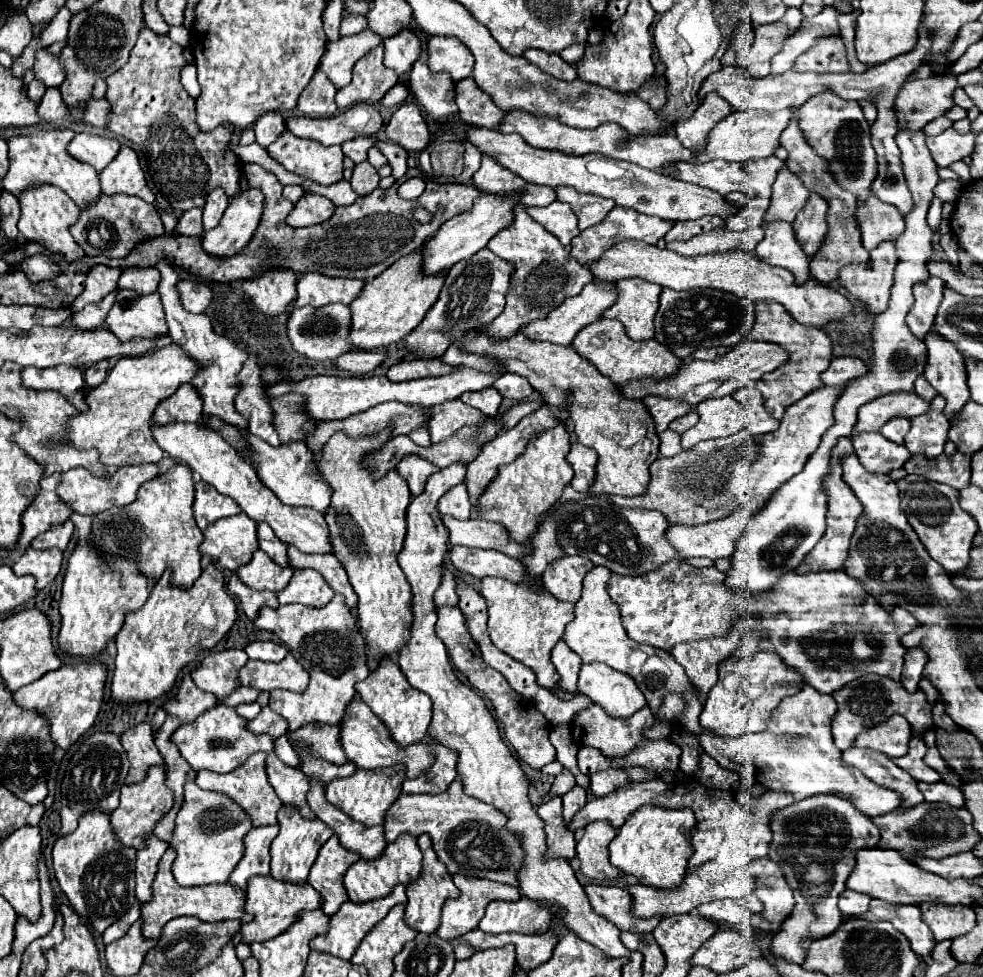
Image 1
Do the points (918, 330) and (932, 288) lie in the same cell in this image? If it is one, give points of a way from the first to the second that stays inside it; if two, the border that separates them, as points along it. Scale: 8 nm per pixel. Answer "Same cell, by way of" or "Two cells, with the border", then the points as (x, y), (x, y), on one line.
Same cell, by way of (924, 328)

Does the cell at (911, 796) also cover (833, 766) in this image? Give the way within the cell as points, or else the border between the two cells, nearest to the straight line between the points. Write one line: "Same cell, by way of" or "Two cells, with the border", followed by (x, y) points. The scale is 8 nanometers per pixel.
Two cells, with the border (842, 752), (841, 759), (846, 764), (856, 767), (865, 777), (871, 779), (873, 783), (900, 793), (903, 796), (903, 804), (899, 809)

